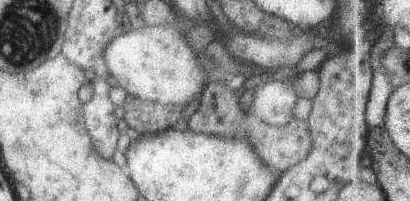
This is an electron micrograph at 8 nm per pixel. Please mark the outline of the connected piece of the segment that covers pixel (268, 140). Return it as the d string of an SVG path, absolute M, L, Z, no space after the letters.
M210 81L200 95L198 109L189 116L188 129L205 135L247 139L257 159L269 169L279 171L279 173L307 157L309 147L311 147L311 134L306 121L291 118L289 123L281 127L273 127L269 123L263 123L257 115L253 115L251 109L241 111L239 96L237 91L231 91L225 83Z

